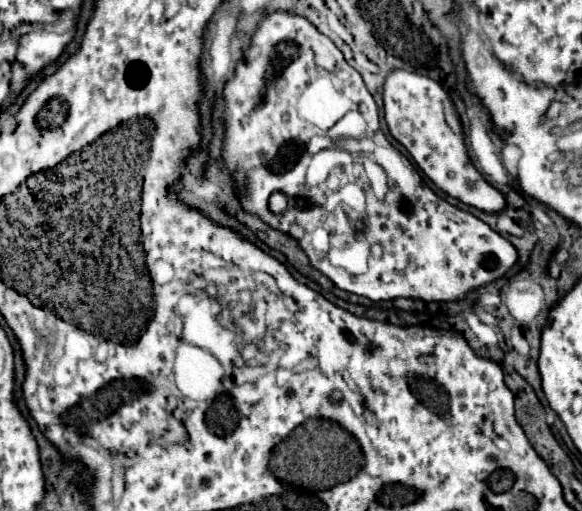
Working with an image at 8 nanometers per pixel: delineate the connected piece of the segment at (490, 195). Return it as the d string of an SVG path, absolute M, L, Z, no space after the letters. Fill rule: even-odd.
M408 70L390 72L384 84L384 114L392 136L410 152L422 172L448 196L458 198L460 202L484 212L502 212L506 208L504 194L484 180L466 152L462 134L452 132L452 128L446 124L444 100L448 100L448 94L432 78ZM404 120L412 124L410 134L404 134L400 130L400 122Z

